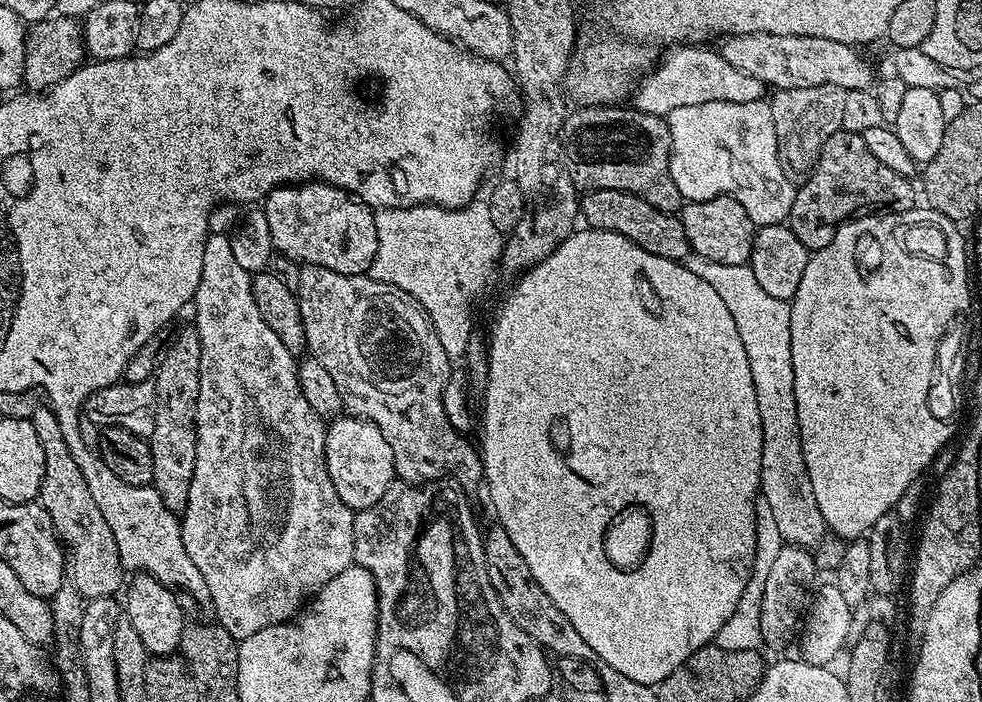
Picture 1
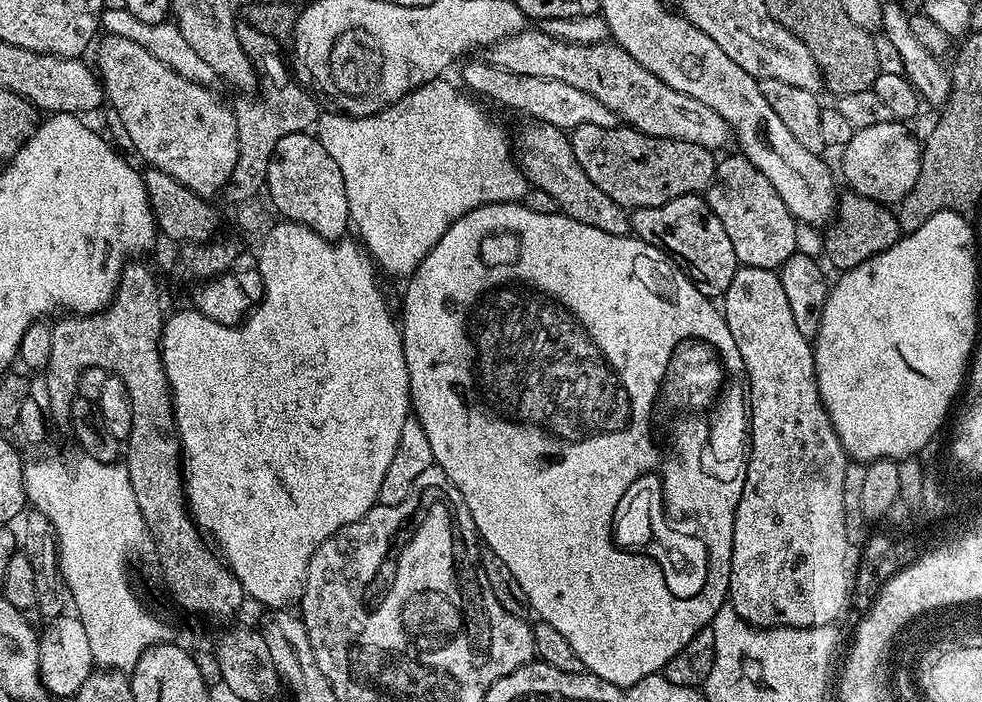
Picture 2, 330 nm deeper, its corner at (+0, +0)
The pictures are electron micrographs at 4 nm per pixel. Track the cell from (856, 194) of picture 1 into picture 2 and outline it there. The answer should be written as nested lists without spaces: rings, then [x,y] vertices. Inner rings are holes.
[[[848,190],[837,199],[835,217],[826,228],[824,236],[824,256],[836,267],[847,270],[874,258],[882,250],[890,250],[900,241],[900,217],[889,205],[880,204],[865,196]]]

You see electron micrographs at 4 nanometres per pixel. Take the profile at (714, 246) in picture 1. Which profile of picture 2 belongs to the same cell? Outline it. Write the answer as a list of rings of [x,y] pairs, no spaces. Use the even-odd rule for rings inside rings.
[[[742,154],[728,156],[716,165],[716,179],[708,187],[706,199],[710,210],[718,214],[718,222],[734,245],[737,265],[745,268],[779,270],[796,251],[797,220],[790,214],[786,202],[770,186],[770,178],[762,174]]]

